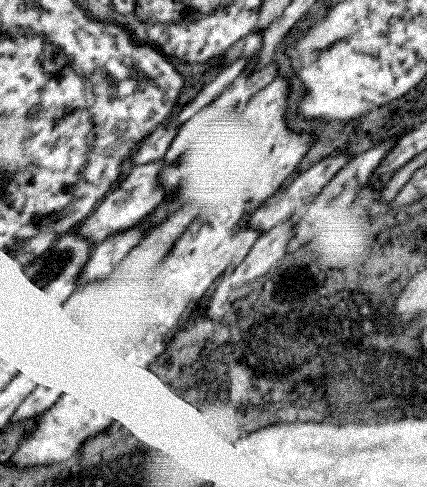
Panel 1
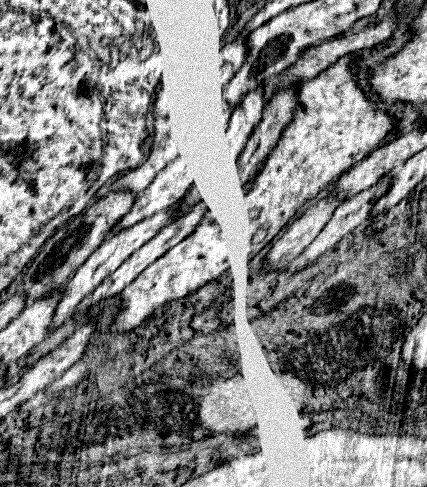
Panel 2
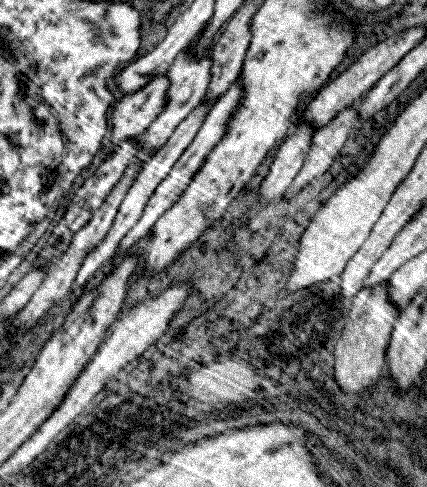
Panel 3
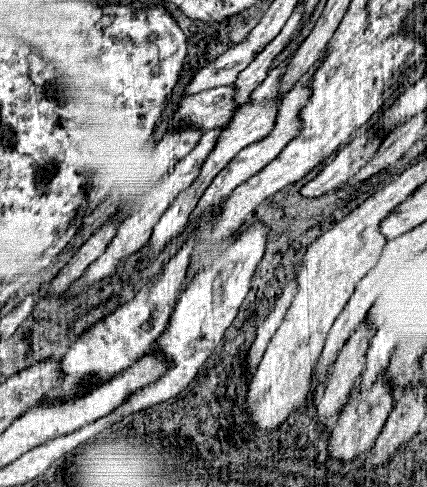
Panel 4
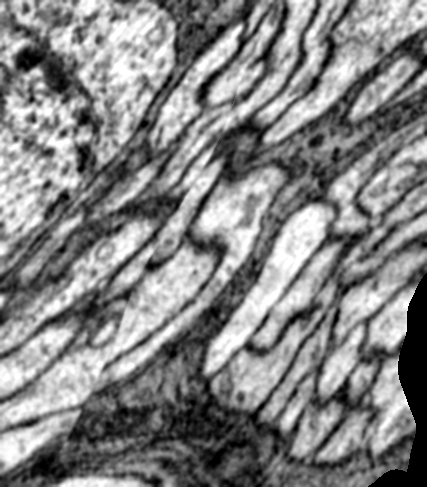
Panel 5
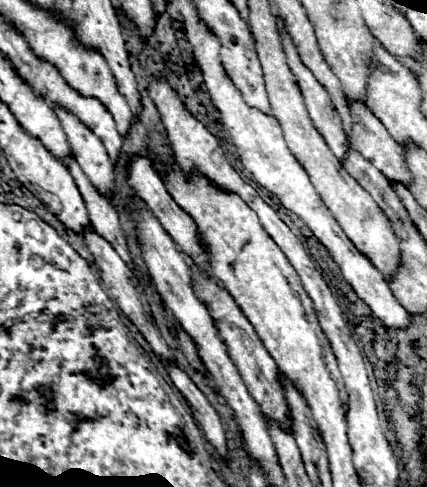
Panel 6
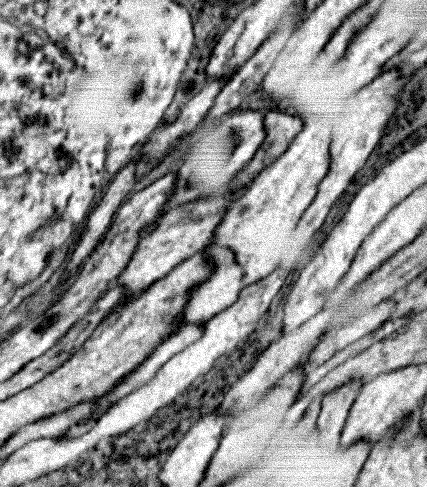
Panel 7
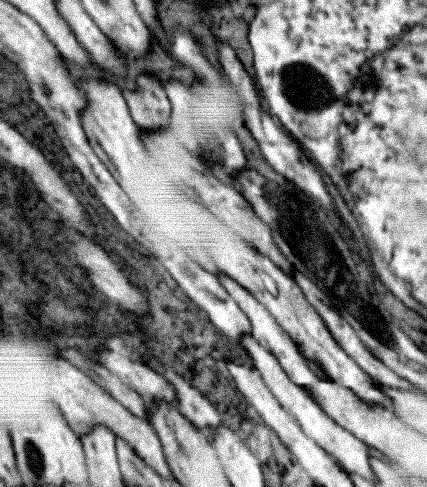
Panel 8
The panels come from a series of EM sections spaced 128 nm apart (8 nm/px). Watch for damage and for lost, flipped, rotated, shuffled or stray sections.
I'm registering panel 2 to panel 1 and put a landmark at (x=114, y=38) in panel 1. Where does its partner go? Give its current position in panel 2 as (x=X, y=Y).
(x=112, y=14)

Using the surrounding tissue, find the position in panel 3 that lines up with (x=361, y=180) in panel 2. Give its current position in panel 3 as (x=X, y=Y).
(x=301, y=149)

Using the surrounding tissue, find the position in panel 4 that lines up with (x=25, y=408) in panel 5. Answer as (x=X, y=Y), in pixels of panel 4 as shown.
(x=53, y=418)

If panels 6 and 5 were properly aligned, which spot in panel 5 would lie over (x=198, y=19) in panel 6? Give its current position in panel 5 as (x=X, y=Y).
(x=419, y=131)

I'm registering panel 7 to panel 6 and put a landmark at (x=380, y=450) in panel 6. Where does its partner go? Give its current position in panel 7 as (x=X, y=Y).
(x=64, y=451)

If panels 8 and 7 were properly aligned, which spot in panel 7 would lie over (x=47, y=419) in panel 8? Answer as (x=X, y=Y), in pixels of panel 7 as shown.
(x=377, y=407)

